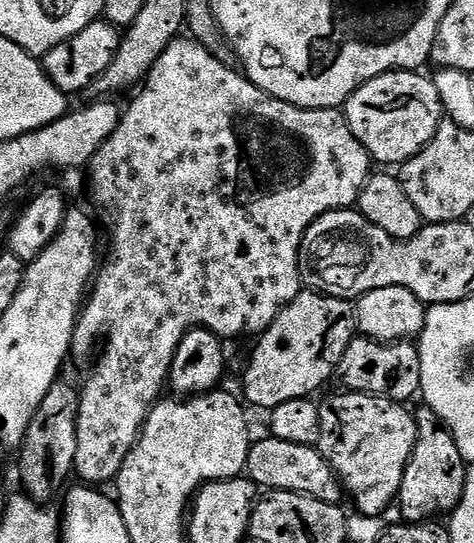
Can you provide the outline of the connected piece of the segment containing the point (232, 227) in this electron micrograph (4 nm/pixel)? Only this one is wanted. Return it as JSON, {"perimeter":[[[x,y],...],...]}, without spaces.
{"perimeter":[[[195,40],[172,41],[167,51],[159,55],[155,67],[145,78],[137,95],[129,109],[127,105],[122,112],[119,127],[101,144],[87,166],[93,201],[101,208],[105,225],[113,236],[109,254],[106,257],[104,254],[103,264],[95,274],[95,284],[84,302],[73,332],[74,354],[91,352],[93,344],[100,337],[105,337],[105,350],[102,351],[93,374],[81,385],[81,402],[77,408],[79,451],[75,451],[73,467],[76,476],[93,487],[104,486],[104,481],[112,482],[123,467],[127,455],[135,447],[150,409],[162,400],[161,388],[166,388],[173,356],[183,335],[187,335],[192,329],[210,329],[222,339],[241,337],[244,333],[264,333],[281,314],[281,310],[302,292],[299,251],[303,235],[309,230],[311,223],[325,213],[333,213],[337,209],[353,209],[362,187],[369,182],[371,176],[369,153],[361,146],[359,139],[355,139],[341,109],[304,109],[272,97],[270,93],[253,84],[244,72],[223,67],[223,63],[215,59],[215,55],[211,55]]]}

